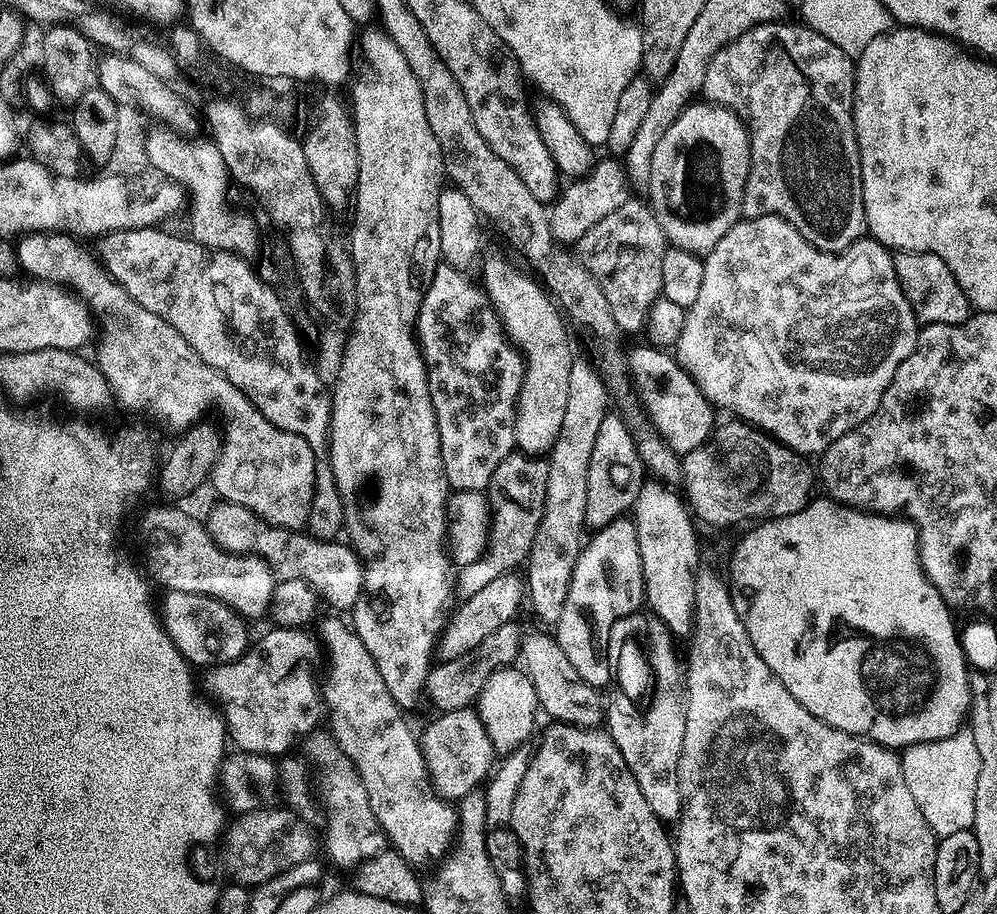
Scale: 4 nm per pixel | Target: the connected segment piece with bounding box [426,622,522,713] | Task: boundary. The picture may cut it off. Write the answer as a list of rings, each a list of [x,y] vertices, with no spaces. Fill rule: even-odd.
[[[508,623],[495,630],[476,649],[470,650],[456,660],[446,660],[437,663],[429,671],[426,683],[426,696],[432,699],[437,713],[453,712],[459,708],[469,707],[473,702],[479,701],[480,691],[486,686],[490,674],[500,668],[507,668],[517,663],[520,654],[522,634],[515,628],[515,623]],[[472,700],[472,701],[471,701]]]

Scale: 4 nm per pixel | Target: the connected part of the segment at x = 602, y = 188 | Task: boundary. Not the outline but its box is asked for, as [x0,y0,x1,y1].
[549,158,630,246]

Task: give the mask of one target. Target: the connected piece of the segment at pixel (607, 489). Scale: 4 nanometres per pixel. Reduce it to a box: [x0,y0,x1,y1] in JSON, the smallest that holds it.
[584,414,646,530]

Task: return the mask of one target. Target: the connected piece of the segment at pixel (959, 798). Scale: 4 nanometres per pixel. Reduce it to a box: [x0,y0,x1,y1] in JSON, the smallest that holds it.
[901,736,981,838]

